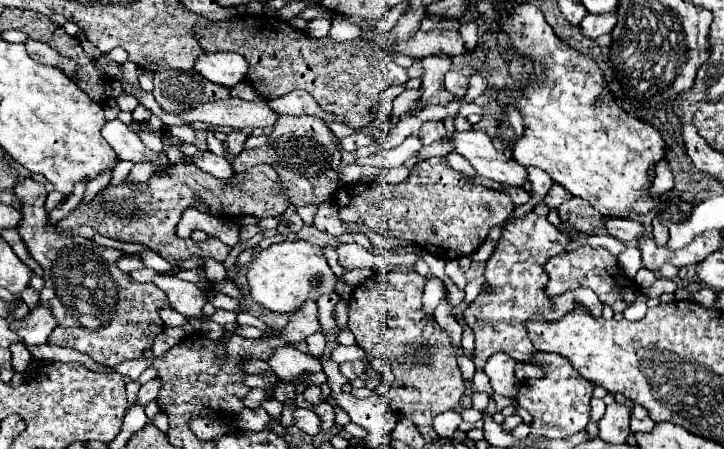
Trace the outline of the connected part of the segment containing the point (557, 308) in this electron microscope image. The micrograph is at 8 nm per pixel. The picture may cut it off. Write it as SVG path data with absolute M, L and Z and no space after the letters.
M538 202L534 210L526 212L522 218L510 218L510 222L506 222L502 228L498 246L486 260L486 284L492 290L482 292L464 312L464 320L476 338L476 368L484 368L488 356L494 352L506 352L516 362L528 362L536 350L528 340L524 320L534 314L540 314L548 320L558 320L574 308L574 302L578 302L586 306L594 318L602 316L602 302L586 286L578 286L576 290L568 290L556 298L546 294L544 286L548 284L548 274L544 274L544 262L566 252L566 246L570 244L568 236L546 220L548 212L550 208L544 202Z

